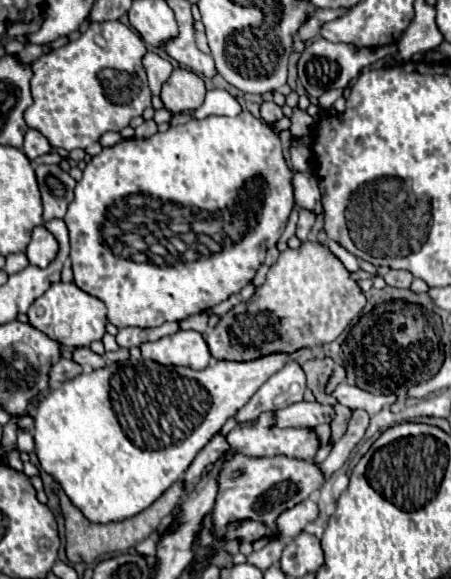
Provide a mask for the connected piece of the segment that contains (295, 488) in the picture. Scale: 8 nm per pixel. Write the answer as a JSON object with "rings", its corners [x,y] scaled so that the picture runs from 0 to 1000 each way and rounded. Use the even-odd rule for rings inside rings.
{"rings":[[[523,781],[519,794],[501,798],[492,805],[492,819],[483,826],[488,846],[483,860],[470,881],[475,898],[475,929],[488,936],[497,926],[497,912],[506,902],[537,898],[537,895],[563,895],[590,902],[594,912],[608,912],[608,895],[656,867],[683,860],[692,850],[701,850],[714,836],[714,815],[705,812],[705,801],[678,798],[678,794],[652,794],[634,788],[608,788],[608,791],[545,791]]]}

